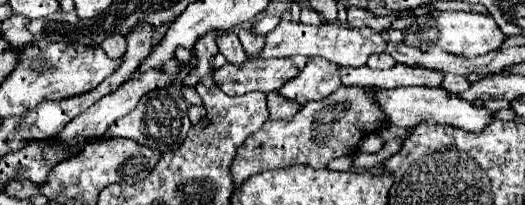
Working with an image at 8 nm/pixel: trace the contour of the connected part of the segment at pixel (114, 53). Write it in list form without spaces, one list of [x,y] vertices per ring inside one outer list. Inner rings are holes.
[[[114,34],[114,36],[108,36],[108,38],[100,44],[100,48],[102,48],[110,58],[122,58],[124,52],[126,52],[126,40],[124,40],[122,36]]]

